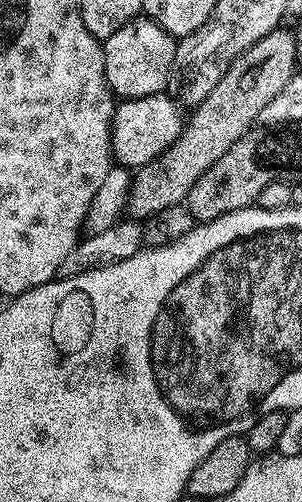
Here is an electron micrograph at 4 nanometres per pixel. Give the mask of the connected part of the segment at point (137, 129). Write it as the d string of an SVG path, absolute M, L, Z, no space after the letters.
M165 92L118 101L111 128L113 158L126 168L140 168L151 164L151 160L167 152L167 148L175 144L175 140L184 130L186 119L183 116L181 118L181 111L183 110L178 99Z

